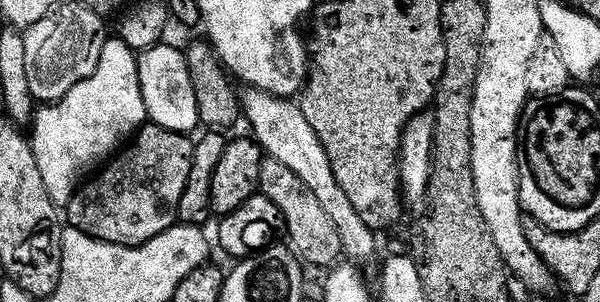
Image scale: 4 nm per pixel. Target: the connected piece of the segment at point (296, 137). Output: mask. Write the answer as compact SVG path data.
M248 87L242 93L242 113L252 124L251 136L259 141L261 150L278 159L278 163L286 163L286 167L290 167L290 171L294 171L294 175L314 191L318 203L322 203L326 215L330 215L334 227L338 227L343 256L356 263L366 260L376 249L373 230L358 219L354 207L350 207L350 199L346 199L346 191L338 187L334 171L330 171L330 159L326 159L326 151L322 151L322 143L318 143L318 135L314 135L310 123L306 123L306 115L302 115L299 104L295 100L266 93L263 89Z

